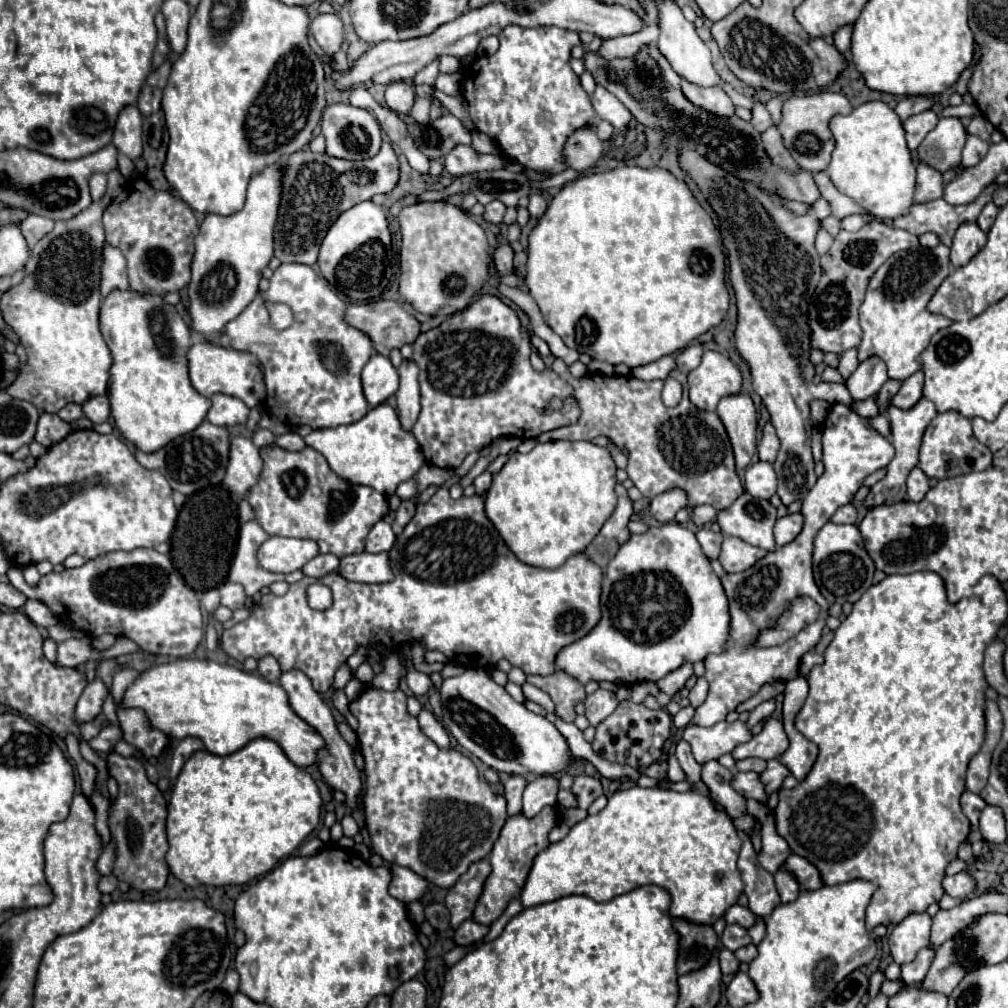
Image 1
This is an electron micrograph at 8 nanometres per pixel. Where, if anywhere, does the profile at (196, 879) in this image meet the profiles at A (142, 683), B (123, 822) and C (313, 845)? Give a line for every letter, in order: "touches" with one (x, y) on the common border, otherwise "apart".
A: touches (257, 738)
B: touches (166, 836)
C: touches (303, 842)

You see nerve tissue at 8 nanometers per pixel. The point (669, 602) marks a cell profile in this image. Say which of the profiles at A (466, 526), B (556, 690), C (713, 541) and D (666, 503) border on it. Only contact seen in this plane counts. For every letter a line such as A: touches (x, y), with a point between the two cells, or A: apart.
A: touches (590, 629)
B: touches (570, 676)
C: touches (700, 545)
D: touches (664, 522)

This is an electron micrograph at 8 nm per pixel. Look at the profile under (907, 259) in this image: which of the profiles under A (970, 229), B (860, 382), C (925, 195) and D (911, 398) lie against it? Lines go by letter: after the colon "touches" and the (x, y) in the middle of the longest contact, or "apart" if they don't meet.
A: touches (949, 258)
B: touches (880, 360)
C: apart
D: touches (911, 374)

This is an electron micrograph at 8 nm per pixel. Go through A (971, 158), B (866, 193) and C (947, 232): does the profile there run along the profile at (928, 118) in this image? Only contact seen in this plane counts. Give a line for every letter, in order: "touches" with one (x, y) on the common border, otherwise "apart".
A: apart
B: touches (905, 136)
C: apart

